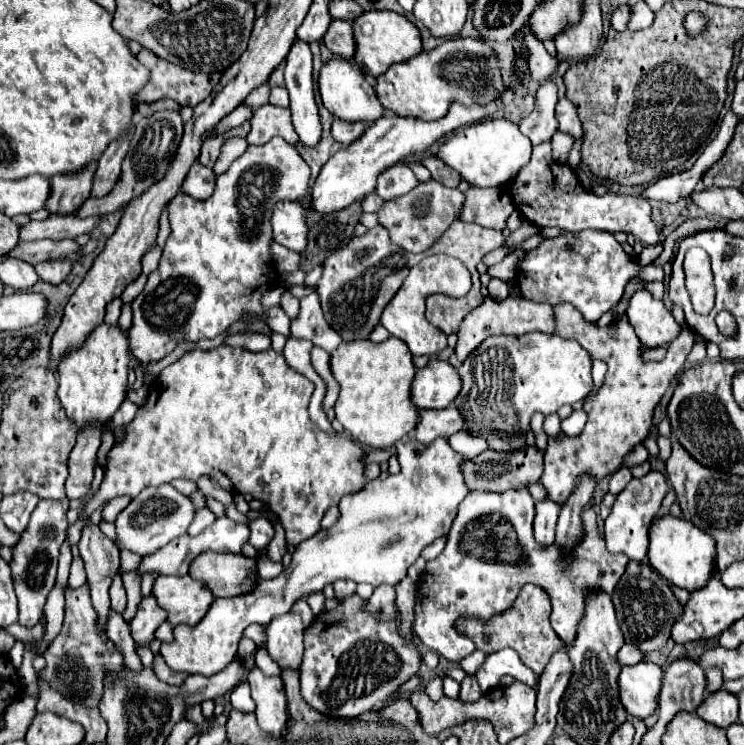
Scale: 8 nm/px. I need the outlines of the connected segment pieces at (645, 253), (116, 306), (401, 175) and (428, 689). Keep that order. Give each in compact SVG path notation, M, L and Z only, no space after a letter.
M656 244L656 246L644 246L644 250L640 252L640 264L650 264L660 252L662 252L662 244Z
M120 298L112 300L112 302L108 304L108 308L106 308L106 318L104 318L104 322L106 322L106 324L116 324L118 318L120 318L120 308L122 308L122 300L120 300Z
M396 164L396 168L388 168L388 172L384 172L384 176L380 176L376 192L384 200L392 200L392 198L408 194L418 184L420 184L418 178L406 164Z
M434 678L424 686L424 692L432 698L432 700L440 700L444 696L442 692L442 678Z

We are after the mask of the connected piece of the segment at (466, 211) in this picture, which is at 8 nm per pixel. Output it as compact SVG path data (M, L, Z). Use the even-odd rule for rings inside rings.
M470 188L460 212L460 220L474 222L484 228L504 230L506 218L514 210L514 200L508 188Z

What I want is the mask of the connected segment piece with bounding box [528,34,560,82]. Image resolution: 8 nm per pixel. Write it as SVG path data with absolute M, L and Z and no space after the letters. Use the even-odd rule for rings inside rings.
M528 34L528 48L532 52L532 60L530 60L530 70L532 70L532 80L538 80L538 82L544 82L544 80L550 80L556 72L558 72L558 66L560 62L550 56L544 48L544 44L540 44L532 34Z

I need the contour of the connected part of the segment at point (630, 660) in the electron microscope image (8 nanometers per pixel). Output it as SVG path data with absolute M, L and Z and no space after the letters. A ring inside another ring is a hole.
M624 644L616 658L618 658L618 664L636 664L642 660L642 652L638 648L632 648L630 644Z

